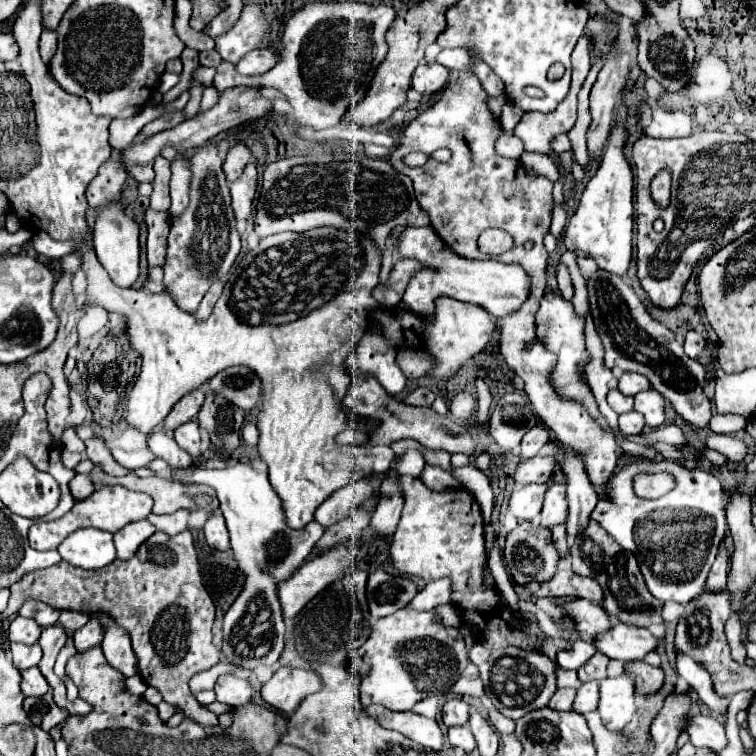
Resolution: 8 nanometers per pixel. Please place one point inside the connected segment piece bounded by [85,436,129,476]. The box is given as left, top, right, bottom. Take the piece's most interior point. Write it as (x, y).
(97, 452)

